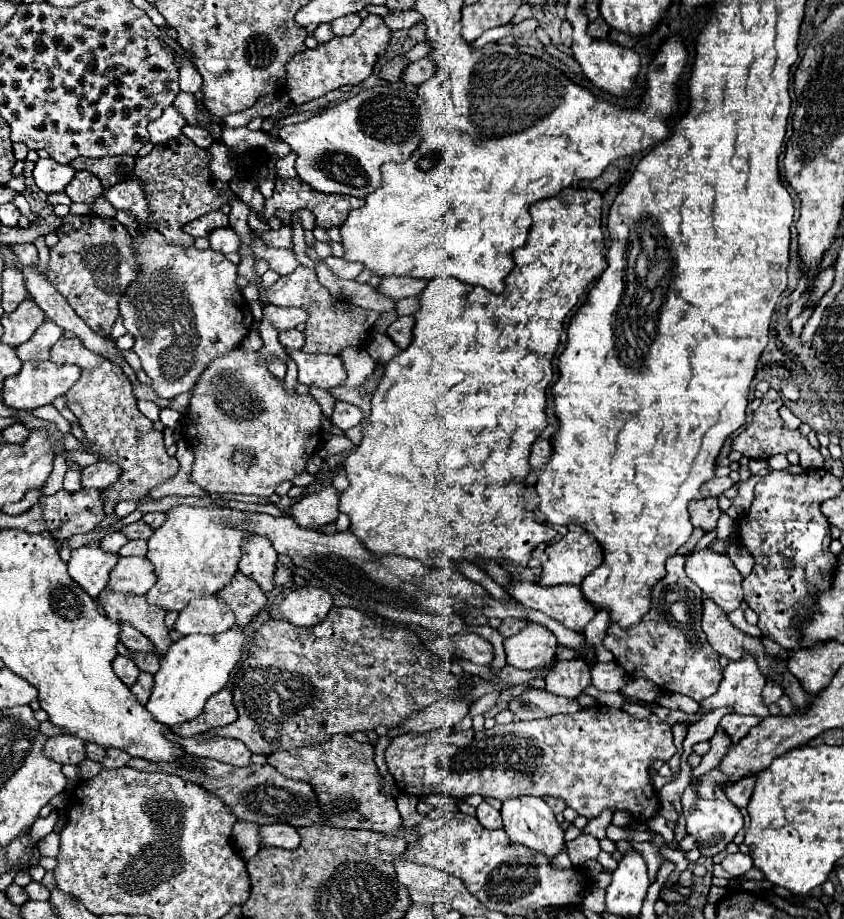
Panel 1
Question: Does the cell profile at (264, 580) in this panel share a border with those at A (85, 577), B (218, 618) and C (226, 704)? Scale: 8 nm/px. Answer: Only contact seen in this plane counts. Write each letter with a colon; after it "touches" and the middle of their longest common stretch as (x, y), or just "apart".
A: apart
B: apart
C: apart

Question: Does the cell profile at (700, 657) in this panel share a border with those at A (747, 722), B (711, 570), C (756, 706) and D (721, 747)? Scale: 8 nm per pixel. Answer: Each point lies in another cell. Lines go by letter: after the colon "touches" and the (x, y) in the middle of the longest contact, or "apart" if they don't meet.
A: apart
B: touches (690, 578)
C: touches (717, 687)
D: apart

